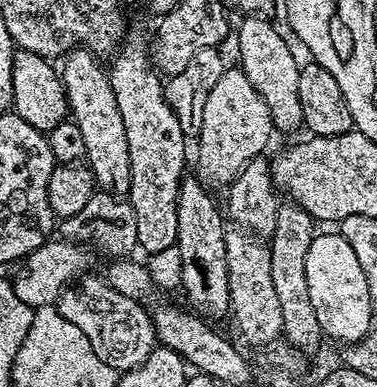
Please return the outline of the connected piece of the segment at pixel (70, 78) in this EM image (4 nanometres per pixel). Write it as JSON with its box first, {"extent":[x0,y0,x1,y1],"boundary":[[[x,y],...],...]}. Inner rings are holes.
{"extent":[59,49,130,196],"boundary":[[[73,49],[63,56],[64,68],[59,68],[59,76],[64,84],[65,97],[68,99],[68,110],[71,122],[79,123],[82,138],[86,145],[84,159],[92,173],[95,186],[111,195],[127,196],[130,189],[130,149],[126,149],[126,129],[122,125],[122,113],[118,113],[118,101],[114,97],[114,89],[108,80],[108,72],[102,66],[95,54],[87,49]]]}

